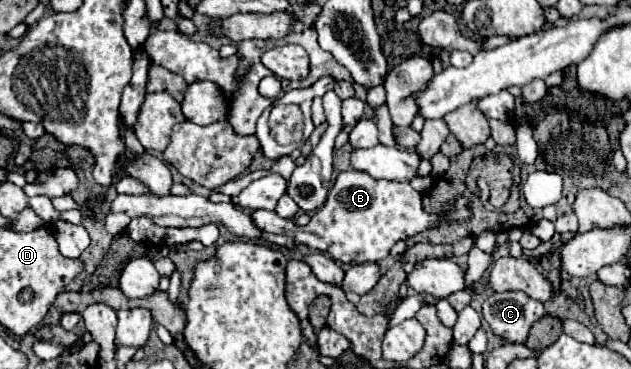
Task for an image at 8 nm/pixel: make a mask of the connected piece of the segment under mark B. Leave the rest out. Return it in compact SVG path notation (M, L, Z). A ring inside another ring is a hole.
M358 170L338 174L332 190L328 192L324 208L318 208L306 226L296 226L294 220L280 218L276 212L268 210L254 210L250 216L256 228L262 232L296 238L296 242L320 252L328 252L332 258L344 264L378 262L390 254L390 248L398 240L412 238L438 220L438 216L424 212L422 194L408 182L376 180Z

